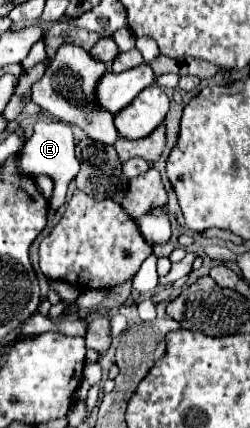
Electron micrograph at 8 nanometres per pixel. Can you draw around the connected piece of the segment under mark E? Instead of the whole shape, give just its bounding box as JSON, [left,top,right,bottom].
[19,122,79,210]

